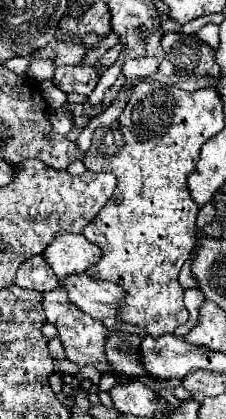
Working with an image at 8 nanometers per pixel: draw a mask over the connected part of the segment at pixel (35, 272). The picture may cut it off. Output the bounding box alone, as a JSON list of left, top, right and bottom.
[16,256,58,292]

